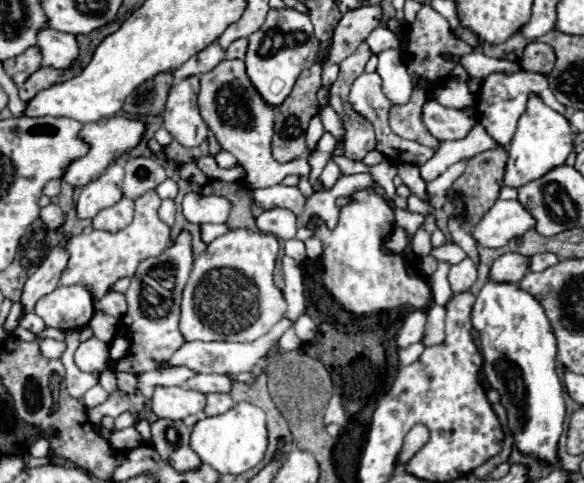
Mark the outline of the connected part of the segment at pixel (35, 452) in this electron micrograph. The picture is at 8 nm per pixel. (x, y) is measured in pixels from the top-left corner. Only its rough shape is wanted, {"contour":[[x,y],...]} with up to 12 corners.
{"contour":[[39,438],[27,448],[33,458],[49,456],[49,442]]}

